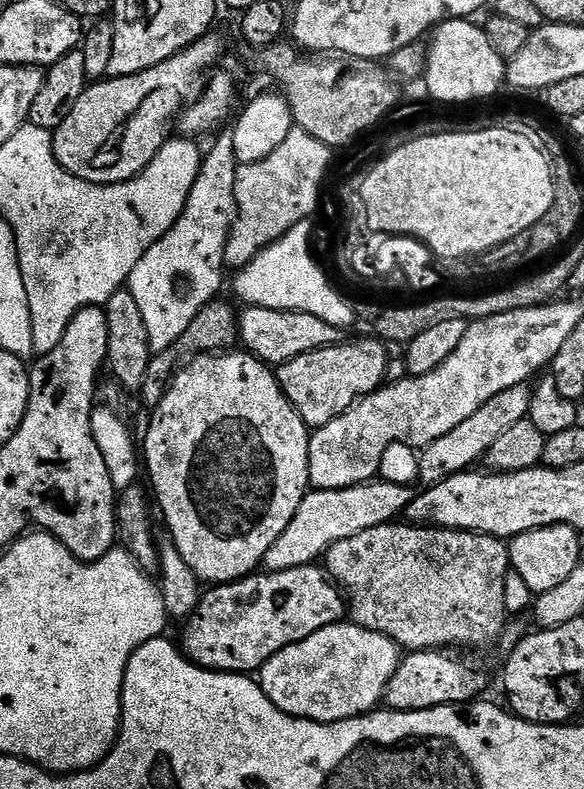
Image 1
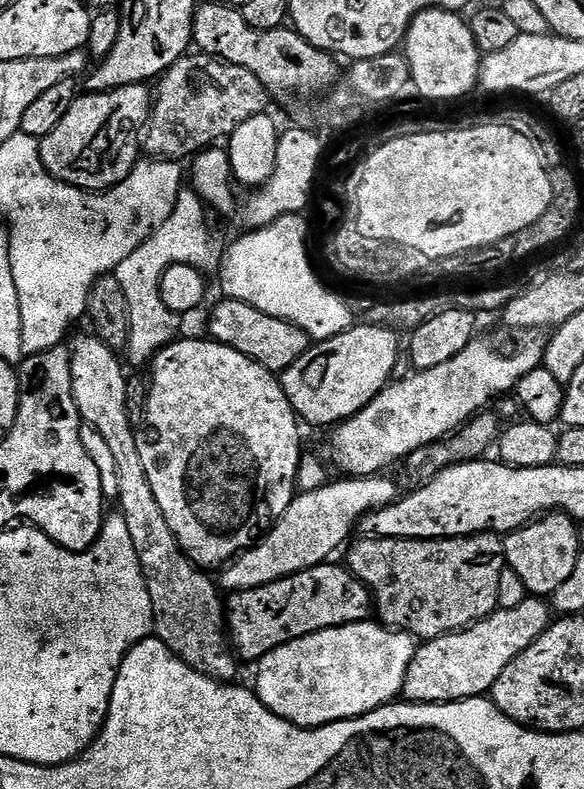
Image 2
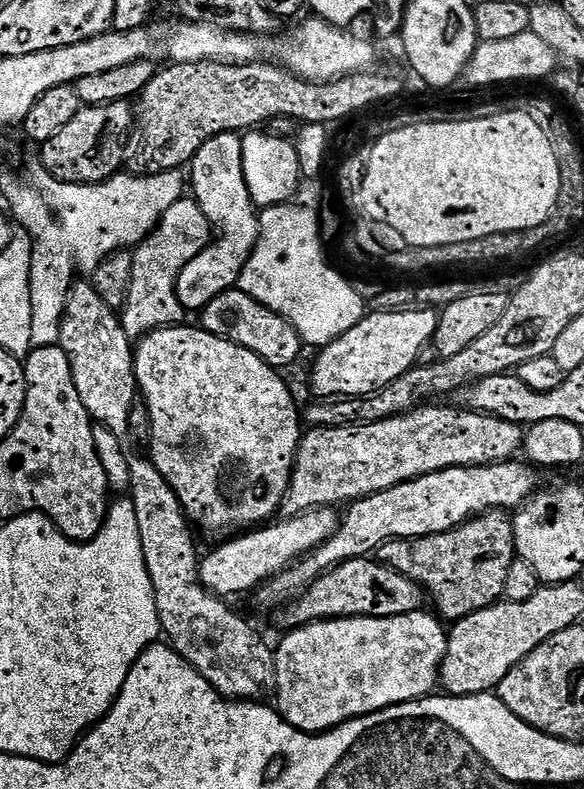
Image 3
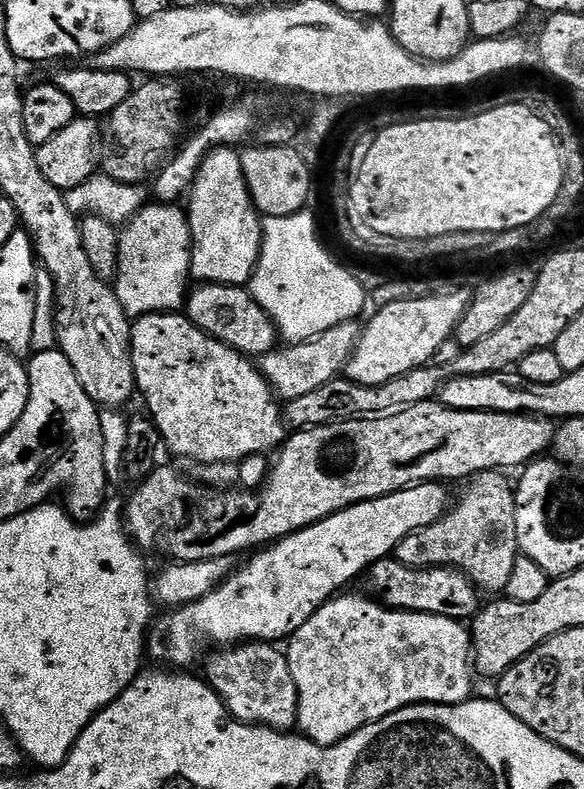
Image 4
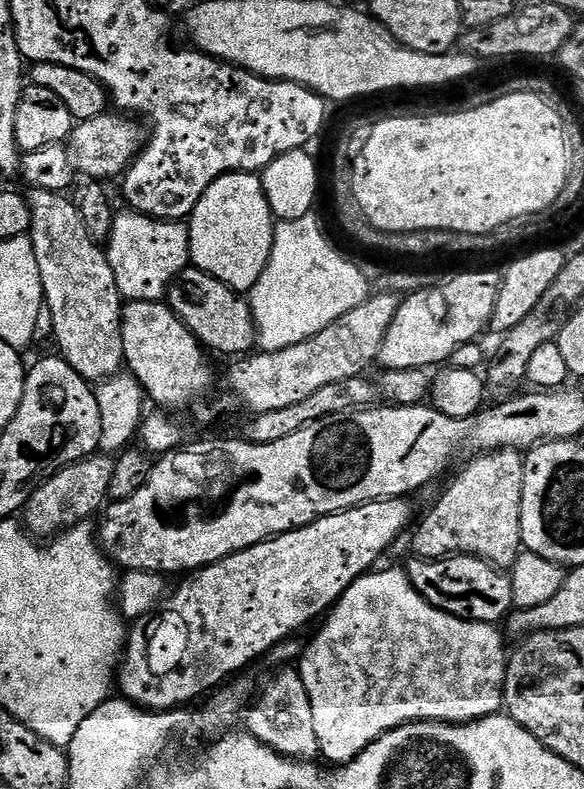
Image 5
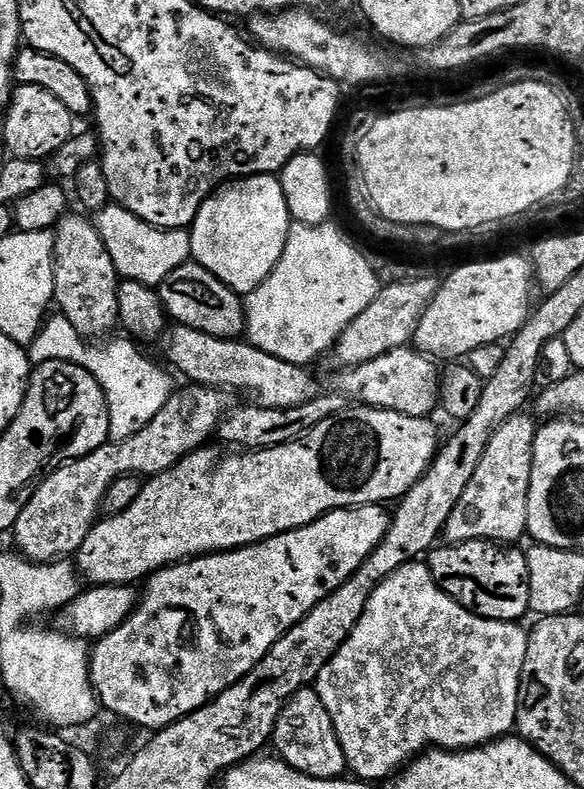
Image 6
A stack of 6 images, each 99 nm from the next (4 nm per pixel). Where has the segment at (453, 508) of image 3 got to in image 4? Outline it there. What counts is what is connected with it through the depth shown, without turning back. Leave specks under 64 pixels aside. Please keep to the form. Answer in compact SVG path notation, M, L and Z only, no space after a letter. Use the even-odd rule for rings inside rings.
M425 482L422 484L413 484L411 488L400 488L396 492L391 492L385 496L379 496L373 500L367 500L361 504L355 504L349 508L343 508L341 512L335 512L333 516L328 516L324 520L319 520L316 524L312 524L308 528L303 528L301 532L294 532L290 536L285 536L283 540L277 540L267 550L260 550L255 553L257 555L249 562L245 568L237 567L233 575L229 576L227 580L219 584L215 590L210 594L206 594L206 598L195 600L192 604L185 604L182 608L177 608L171 613L172 621L168 624L168 660L169 665L175 666L180 670L188 670L192 663L199 658L200 655L205 655L204 647L207 646L208 640L212 646L236 646L244 642L281 642L287 641L292 637L301 626L311 618L324 604L333 599L348 583L351 582L355 576L363 577L368 569L379 560L387 560L395 553L396 547L401 544L407 536L420 532L426 526L430 526L434 522L438 522L444 517L445 512L450 507L450 500L448 501L448 492L443 483L440 482Z

